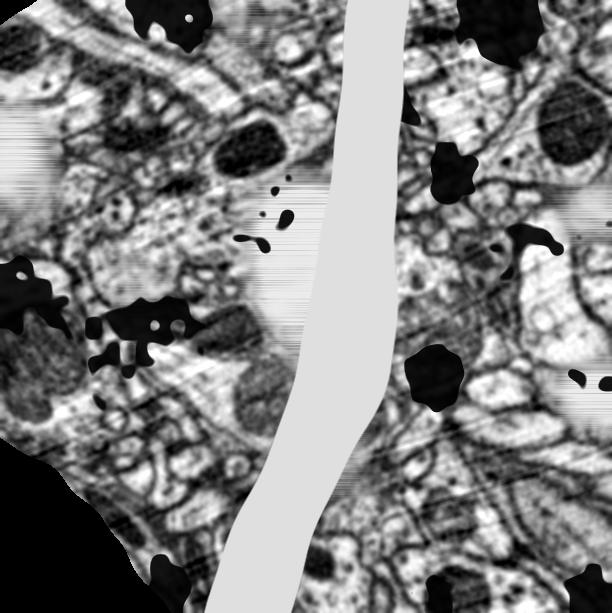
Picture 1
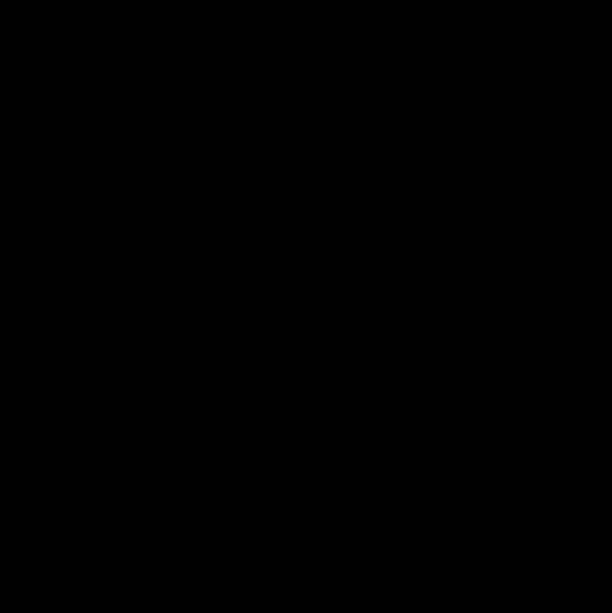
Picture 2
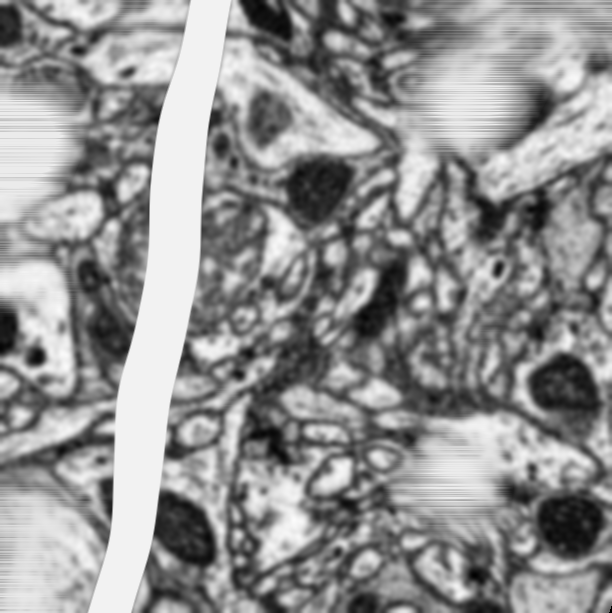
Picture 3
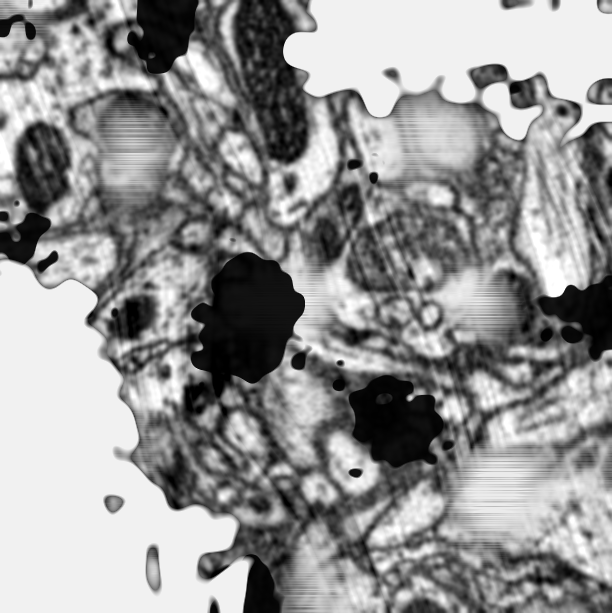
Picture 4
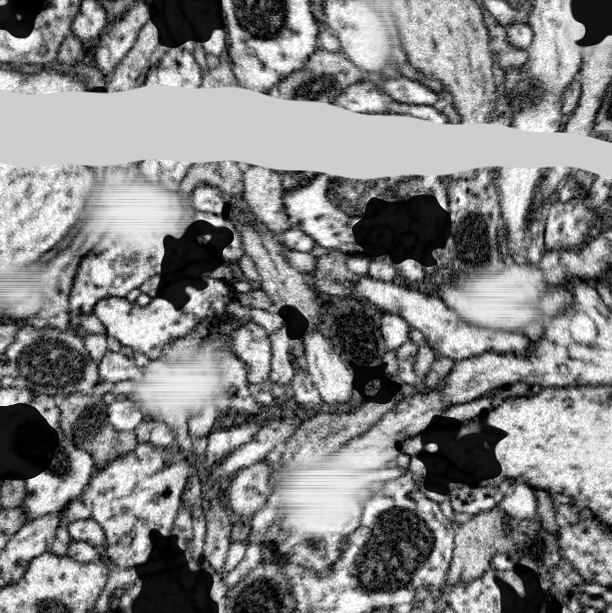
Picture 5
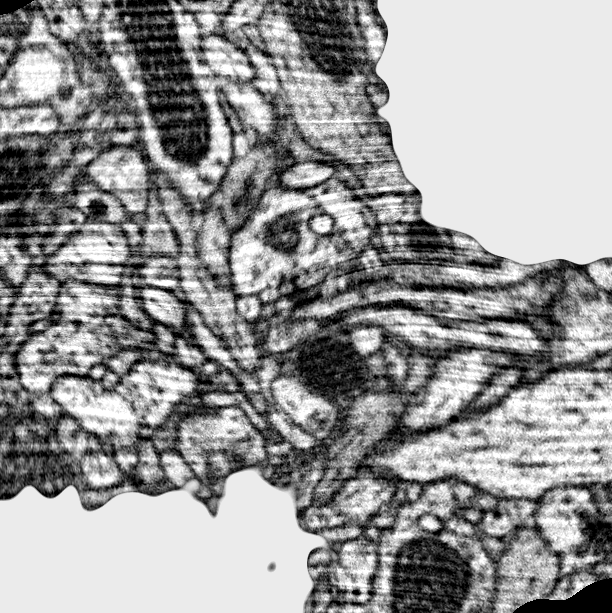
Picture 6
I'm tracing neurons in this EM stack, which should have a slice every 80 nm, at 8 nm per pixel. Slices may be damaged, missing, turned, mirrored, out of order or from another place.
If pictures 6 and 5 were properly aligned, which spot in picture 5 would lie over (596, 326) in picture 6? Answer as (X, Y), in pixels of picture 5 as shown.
(608, 358)

